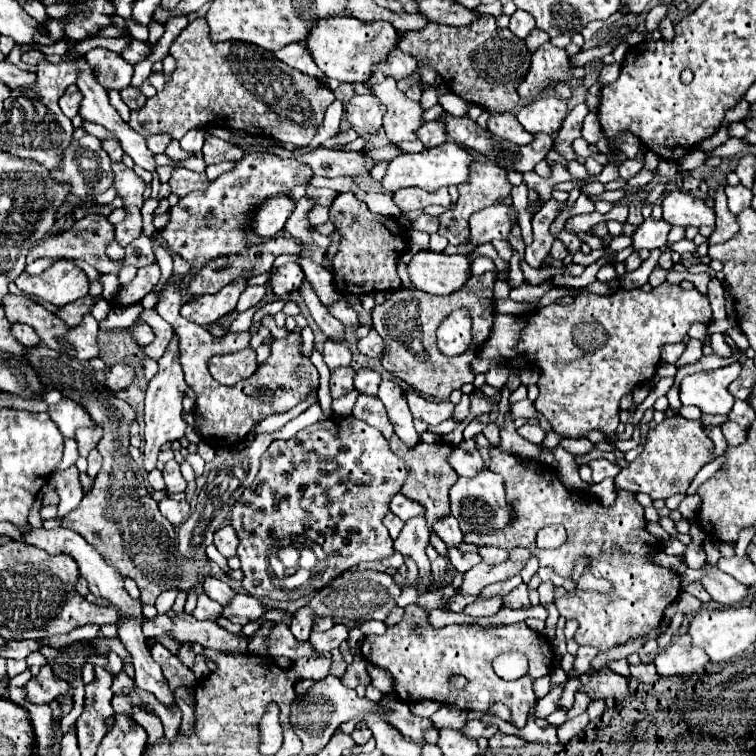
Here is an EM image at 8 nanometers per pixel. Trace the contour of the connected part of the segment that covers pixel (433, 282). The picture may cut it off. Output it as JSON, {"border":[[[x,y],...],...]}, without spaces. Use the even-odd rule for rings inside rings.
{"border":[[[418,252],[408,264],[414,288],[430,294],[454,294],[470,278],[468,256],[446,256],[436,252]]]}

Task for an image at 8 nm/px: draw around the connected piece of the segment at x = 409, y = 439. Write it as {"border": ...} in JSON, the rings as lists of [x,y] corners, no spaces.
{"border":[[[384,378],[378,388],[378,398],[384,402],[388,418],[394,426],[394,432],[406,446],[416,446],[420,442],[420,434],[414,428],[414,418],[410,406],[406,402],[404,390],[394,382]]]}

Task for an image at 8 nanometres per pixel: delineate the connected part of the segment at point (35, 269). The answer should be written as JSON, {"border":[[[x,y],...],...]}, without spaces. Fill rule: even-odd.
{"border":[[[42,258],[38,259],[30,264],[27,264],[25,271],[30,275],[37,275],[42,273],[46,268],[50,267],[56,260],[60,258]]]}

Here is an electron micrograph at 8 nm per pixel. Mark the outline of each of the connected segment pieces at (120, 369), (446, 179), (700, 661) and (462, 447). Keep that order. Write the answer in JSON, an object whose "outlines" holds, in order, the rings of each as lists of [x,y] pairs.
{"outlines":[[[[120,362],[120,364],[114,364],[110,370],[108,370],[108,376],[106,376],[106,384],[110,390],[124,390],[132,384],[132,380],[136,378],[136,372],[132,370],[130,364],[126,362]]],[[[444,142],[442,146],[430,148],[422,154],[402,154],[402,156],[394,158],[388,164],[382,186],[386,188],[386,192],[396,192],[406,186],[416,186],[426,192],[436,192],[442,186],[458,186],[458,184],[466,182],[470,176],[470,166],[474,162],[476,162],[476,156],[468,148],[458,146],[454,142]]],[[[688,634],[678,636],[654,660],[660,676],[688,676],[702,670],[708,662],[708,654],[704,654],[700,648],[694,648]]],[[[462,440],[454,448],[454,452],[448,458],[448,462],[452,462],[452,468],[458,472],[458,476],[464,476],[464,478],[478,476],[486,466],[474,440]]]]}

